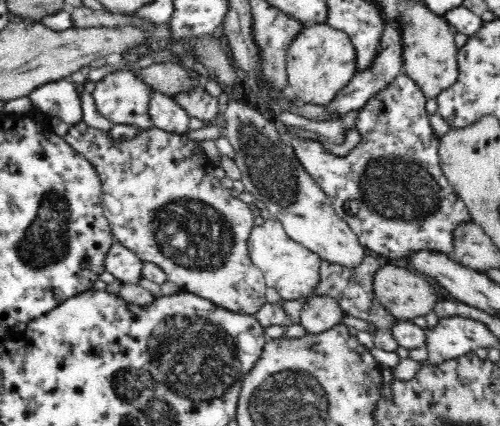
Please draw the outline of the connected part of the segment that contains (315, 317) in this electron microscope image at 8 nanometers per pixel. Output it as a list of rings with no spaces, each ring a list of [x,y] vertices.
[[[314,296],[308,298],[300,314],[300,331],[322,333],[340,324],[345,316],[334,297]]]

